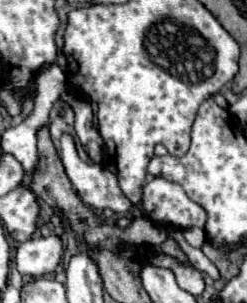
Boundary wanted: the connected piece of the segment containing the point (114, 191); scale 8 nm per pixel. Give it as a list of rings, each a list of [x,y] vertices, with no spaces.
[[[63,133],[61,135],[61,161],[65,165],[65,173],[67,177],[71,179],[71,183],[75,185],[77,189],[77,195],[81,197],[81,201],[89,207],[95,207],[95,209],[107,209],[111,207],[111,211],[115,211],[117,215],[119,213],[131,213],[131,201],[123,195],[123,191],[119,189],[119,183],[117,183],[117,177],[105,169],[103,165],[87,165],[79,159],[77,155],[77,149],[75,149],[75,141],[69,133]]]

